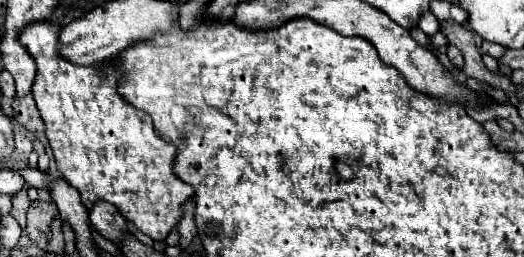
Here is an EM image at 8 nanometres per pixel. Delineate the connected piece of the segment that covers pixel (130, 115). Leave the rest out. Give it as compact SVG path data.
M49 20L33 22L19 32L19 42L27 48L37 64L37 76L33 82L33 98L45 122L45 134L51 144L57 170L63 178L79 190L81 200L87 208L93 206L95 200L107 200L117 206L117 210L131 220L139 230L149 234L153 240L165 240L169 230L181 218L181 204L193 196L193 188L181 178L175 176L173 164L177 156L177 148L171 142L159 138L153 130L151 116L143 110L133 108L119 92L119 78L123 76L121 68L113 60L93 64L93 66L77 66L63 58L57 50L61 26Z

